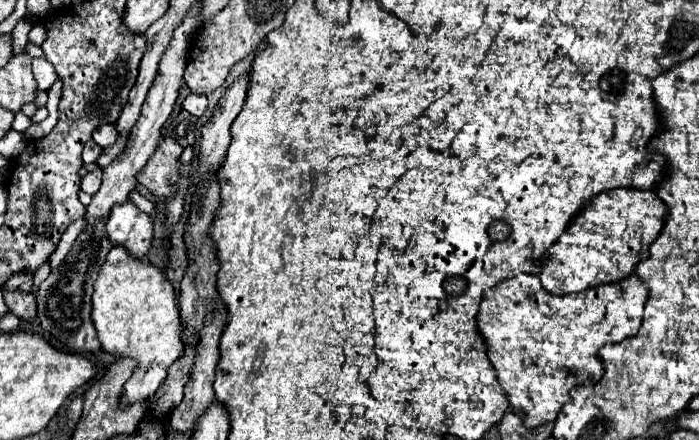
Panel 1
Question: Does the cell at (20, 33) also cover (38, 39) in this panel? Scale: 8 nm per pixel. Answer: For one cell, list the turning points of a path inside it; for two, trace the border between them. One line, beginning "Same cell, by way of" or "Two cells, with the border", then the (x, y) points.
Two cells, with the border (29, 42), (28, 33), (32, 29), (32, 25), (34, 22)

